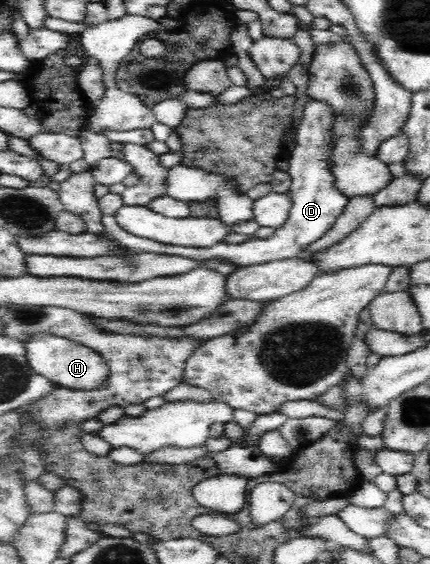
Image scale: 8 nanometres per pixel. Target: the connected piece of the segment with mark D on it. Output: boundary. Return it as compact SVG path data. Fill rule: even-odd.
M308 97L304 104L303 116L297 128L296 148L290 156L290 172L292 185L288 194L291 207L289 215L284 224L273 231L273 235L266 240L250 240L246 244L216 244L212 248L190 248L164 244L150 238L134 236L130 232L122 230L115 222L115 217L102 216L104 225L112 231L112 235L120 243L132 249L140 249L142 252L154 252L155 254L170 256L178 255L182 258L189 258L199 266L206 264L227 264L236 269L256 264L268 264L278 260L304 259L304 252L310 248L310 244L316 244L328 234L338 217L344 212L349 200L334 189L334 180L327 171L325 163L325 146L329 139L329 124L334 116L334 105L330 101L320 98Z

